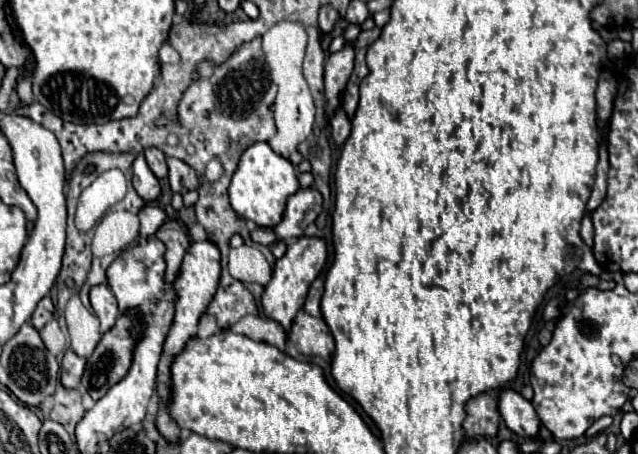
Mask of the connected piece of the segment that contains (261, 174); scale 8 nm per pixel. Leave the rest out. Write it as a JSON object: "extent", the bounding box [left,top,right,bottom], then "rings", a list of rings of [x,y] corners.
{"extent":[229,143,299,227],"rings":[[[253,143],[243,151],[239,167],[233,173],[229,185],[229,199],[233,211],[239,217],[249,219],[259,227],[275,227],[283,219],[287,197],[293,195],[297,189],[299,181],[295,167],[287,159],[277,155],[267,143]]]}

